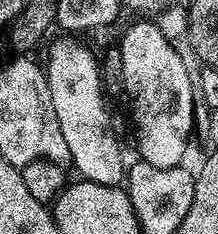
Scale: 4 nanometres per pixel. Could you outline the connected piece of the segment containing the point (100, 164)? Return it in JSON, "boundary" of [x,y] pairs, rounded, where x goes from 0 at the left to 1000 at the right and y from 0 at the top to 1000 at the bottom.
{"boundary":[[[294,150],[280,175],[257,175],[239,192],[239,214],[220,226],[220,278],[211,274],[211,308],[220,321],[220,368],[229,372],[229,440],[248,440],[248,491],[266,491],[266,543],[284,543],[284,577],[312,615],[312,662],[326,701],[349,701],[349,722],[372,761],[394,774],[427,774],[431,782],[468,782],[472,791],[550,791],[578,756],[578,684],[550,658],[550,620],[532,607],[532,551],[514,538],[514,500],[495,487],[495,449],[477,436],[477,346],[459,333],[459,278],[440,265],[440,244],[399,209],[394,197],[330,150]]]}

